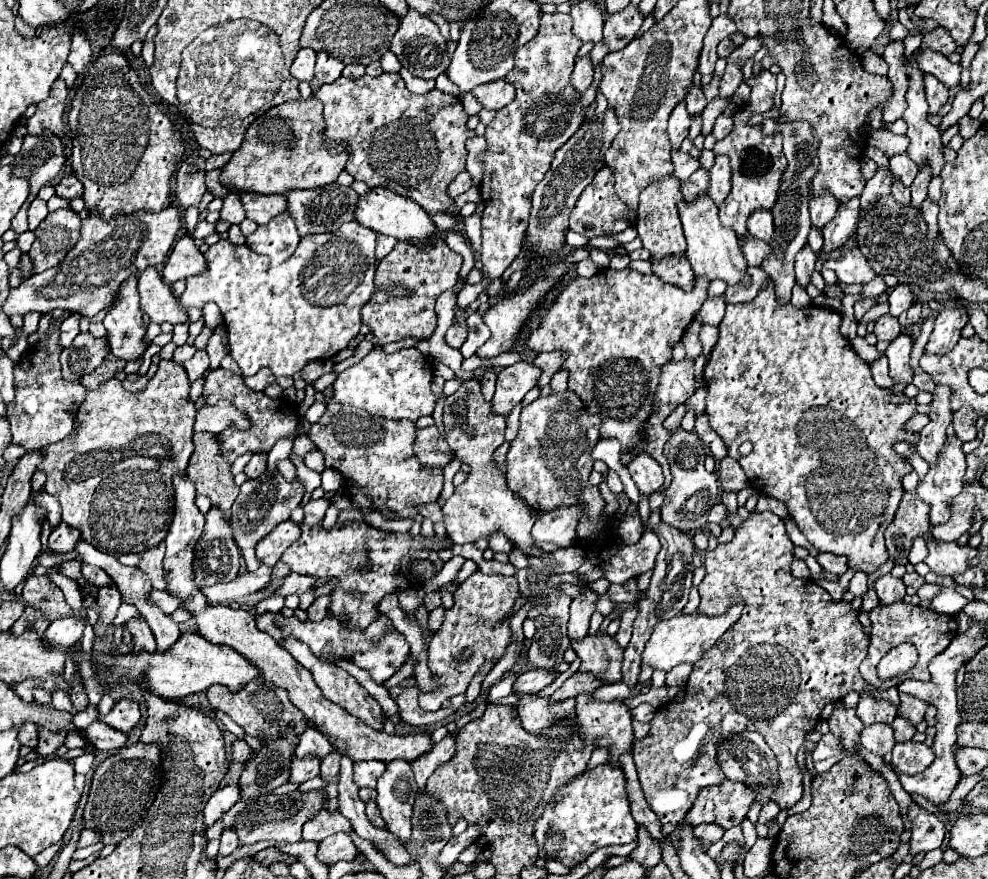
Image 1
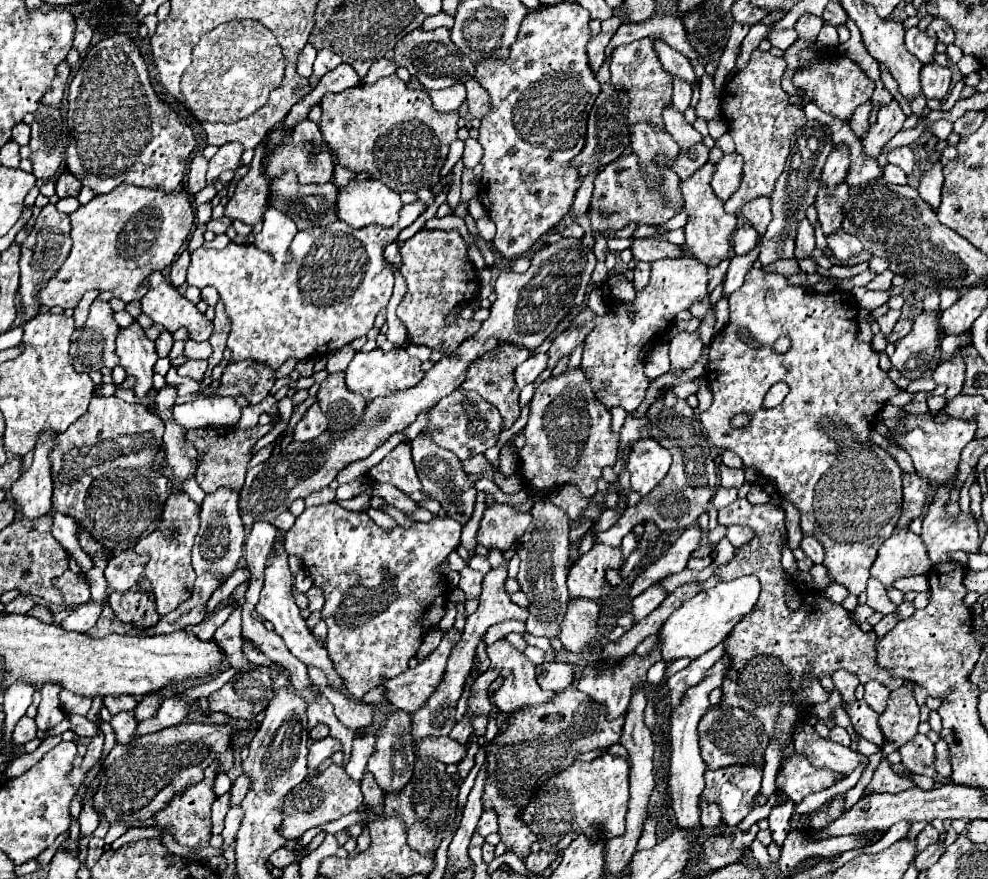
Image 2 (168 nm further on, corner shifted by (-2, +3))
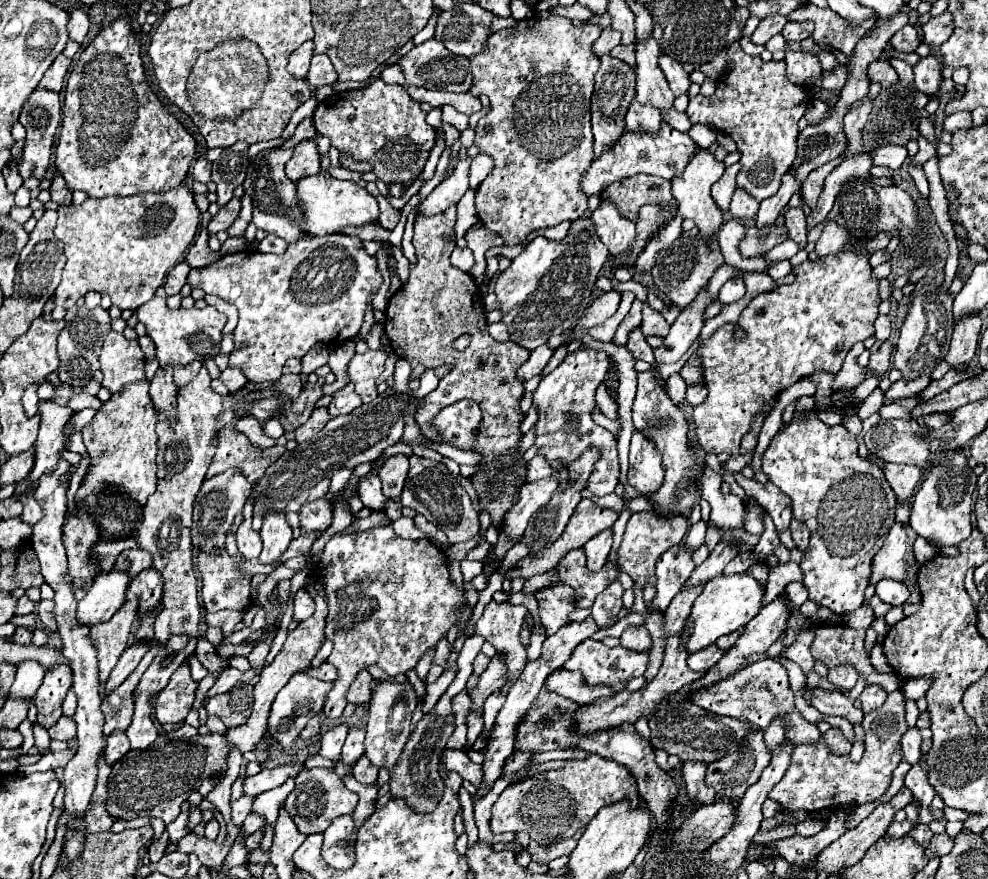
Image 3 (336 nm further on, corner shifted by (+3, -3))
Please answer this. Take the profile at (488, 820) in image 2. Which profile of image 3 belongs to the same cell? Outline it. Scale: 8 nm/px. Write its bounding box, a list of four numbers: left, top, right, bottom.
[492,754,638,844]

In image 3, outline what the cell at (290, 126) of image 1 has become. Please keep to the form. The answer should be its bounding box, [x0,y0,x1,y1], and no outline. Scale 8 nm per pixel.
[288,140,320,178]

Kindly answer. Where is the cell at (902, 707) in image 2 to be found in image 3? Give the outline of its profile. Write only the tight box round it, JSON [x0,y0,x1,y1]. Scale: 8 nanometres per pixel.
[770,690,908,814]

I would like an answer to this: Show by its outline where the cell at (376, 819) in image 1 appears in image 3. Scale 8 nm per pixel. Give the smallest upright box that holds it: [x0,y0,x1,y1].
[354,756,378,784]

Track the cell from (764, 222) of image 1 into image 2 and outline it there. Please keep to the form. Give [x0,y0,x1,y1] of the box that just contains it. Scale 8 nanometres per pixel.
[741,198,771,234]

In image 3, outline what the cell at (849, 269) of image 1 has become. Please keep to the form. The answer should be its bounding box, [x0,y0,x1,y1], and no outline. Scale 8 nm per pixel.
[814,220,848,258]

